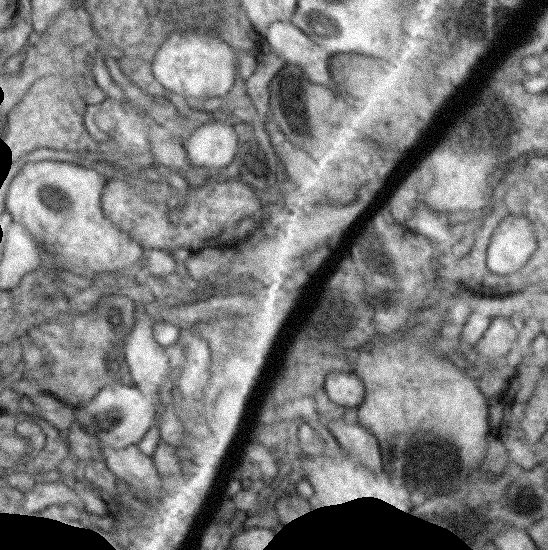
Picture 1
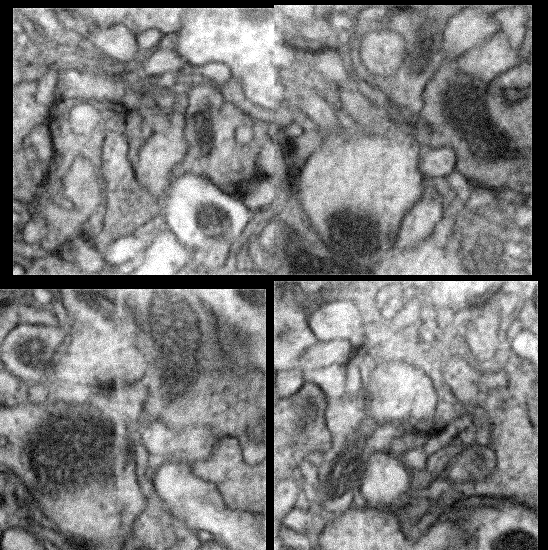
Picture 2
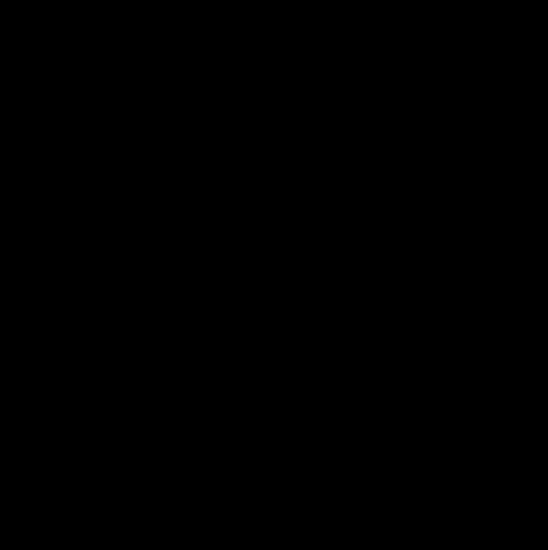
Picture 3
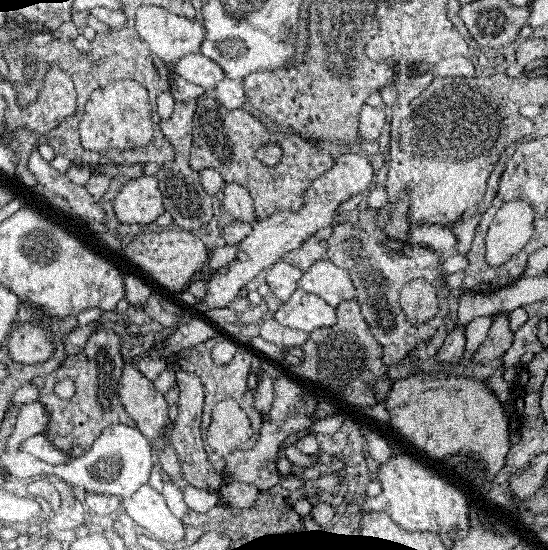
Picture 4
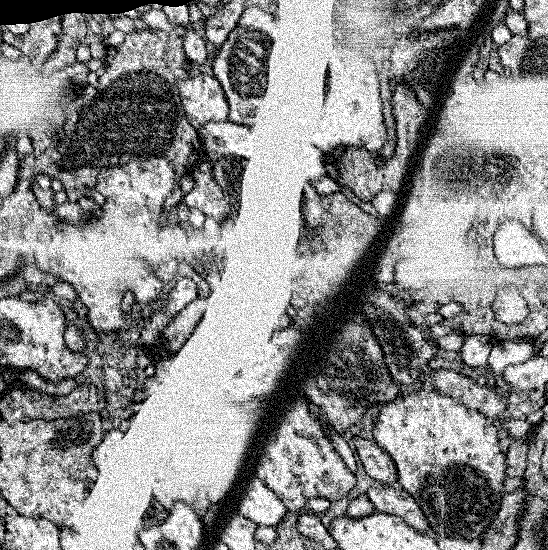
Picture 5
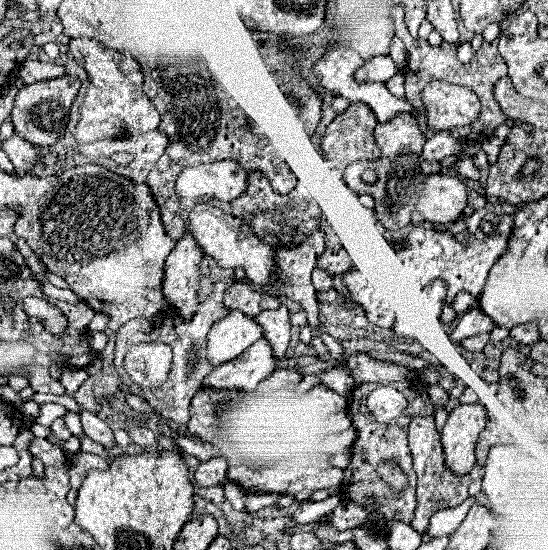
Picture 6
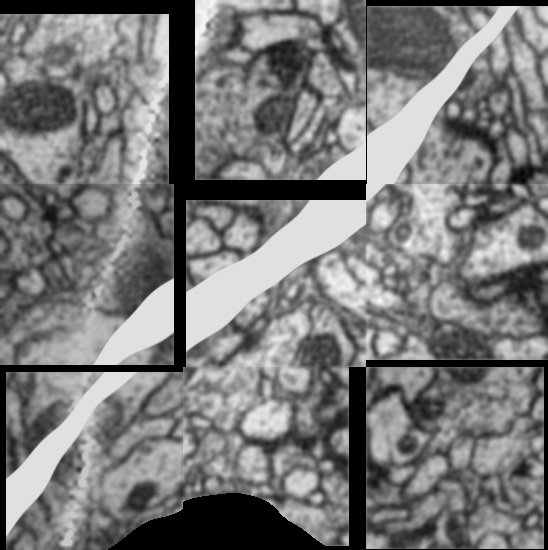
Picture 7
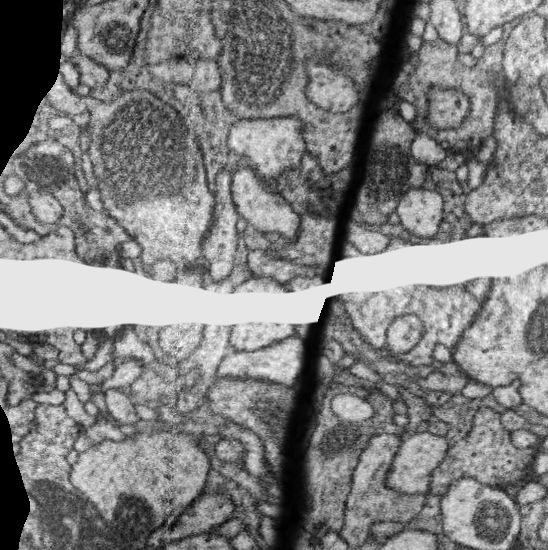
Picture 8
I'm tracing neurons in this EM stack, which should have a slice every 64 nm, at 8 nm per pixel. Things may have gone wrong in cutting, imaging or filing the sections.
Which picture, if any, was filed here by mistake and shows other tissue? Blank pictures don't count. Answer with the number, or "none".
none

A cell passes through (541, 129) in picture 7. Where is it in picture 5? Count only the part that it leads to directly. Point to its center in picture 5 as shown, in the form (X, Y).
(6, 170)

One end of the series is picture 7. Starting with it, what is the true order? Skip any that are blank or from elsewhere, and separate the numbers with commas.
7, 5, 1, 4, 2, 6, 8

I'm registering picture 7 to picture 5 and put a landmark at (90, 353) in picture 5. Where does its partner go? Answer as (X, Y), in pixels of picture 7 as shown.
(446, 265)

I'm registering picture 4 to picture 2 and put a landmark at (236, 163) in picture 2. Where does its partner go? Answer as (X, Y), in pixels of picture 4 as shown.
(75, 417)

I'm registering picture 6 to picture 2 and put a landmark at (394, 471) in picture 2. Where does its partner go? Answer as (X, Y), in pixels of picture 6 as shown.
(448, 182)

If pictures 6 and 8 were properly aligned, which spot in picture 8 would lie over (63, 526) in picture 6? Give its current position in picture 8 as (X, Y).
(60, 480)

